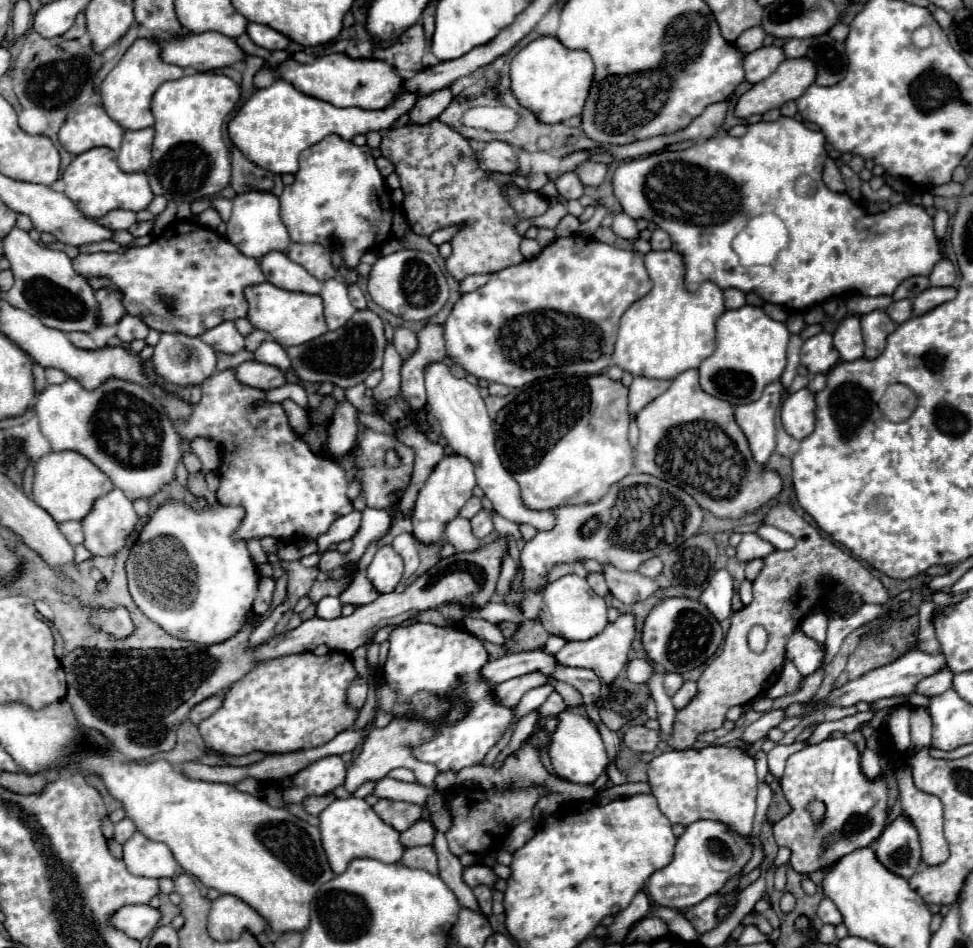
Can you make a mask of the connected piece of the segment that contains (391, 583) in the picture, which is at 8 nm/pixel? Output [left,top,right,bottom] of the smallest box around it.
[366,546,404,592]

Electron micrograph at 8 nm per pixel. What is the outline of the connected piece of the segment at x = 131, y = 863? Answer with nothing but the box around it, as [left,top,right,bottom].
[124,832,178,878]

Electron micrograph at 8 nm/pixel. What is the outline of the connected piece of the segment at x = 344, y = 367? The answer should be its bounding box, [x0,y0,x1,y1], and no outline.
[288,310,386,388]

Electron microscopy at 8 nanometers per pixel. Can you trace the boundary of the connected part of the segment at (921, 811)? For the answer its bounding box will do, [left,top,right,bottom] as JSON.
[896,762,948,864]

